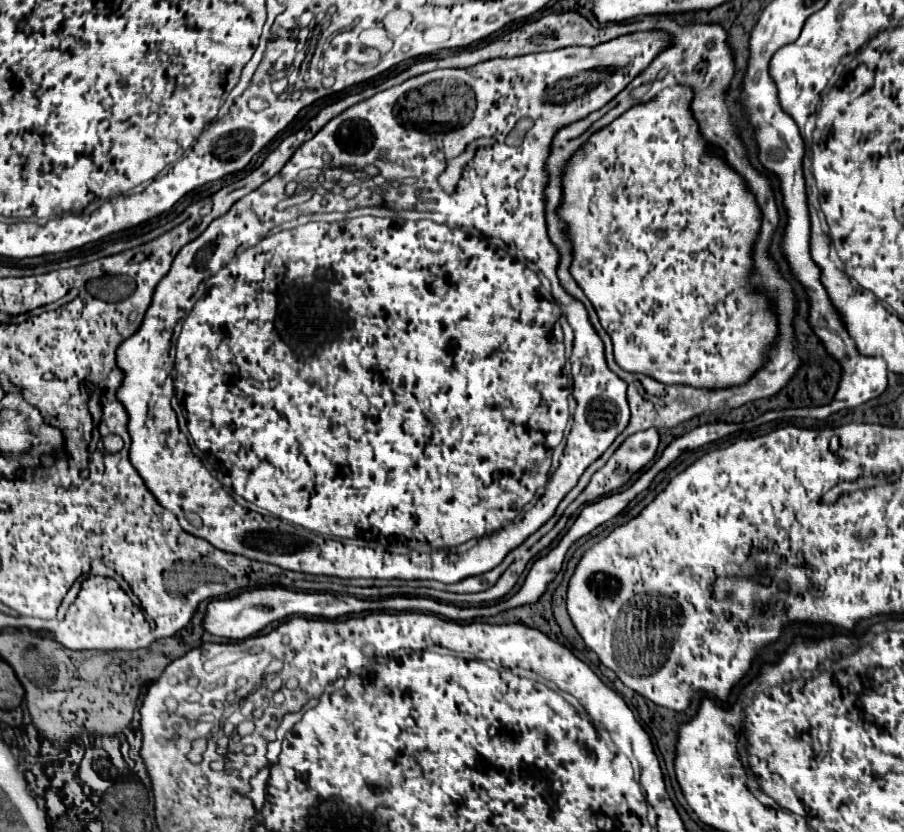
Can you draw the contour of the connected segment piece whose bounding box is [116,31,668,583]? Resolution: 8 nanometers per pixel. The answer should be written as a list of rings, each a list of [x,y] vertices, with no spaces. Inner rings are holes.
[[[648,31],[648,33],[632,33],[632,35],[624,35],[624,37],[618,37],[618,39],[612,39],[612,41],[608,41],[608,43],[600,43],[600,45],[596,45],[596,47],[564,47],[564,49],[558,49],[558,51],[550,51],[550,53],[532,53],[532,55],[522,55],[522,57],[512,57],[512,59],[490,59],[490,61],[484,61],[484,63],[478,63],[478,65],[472,65],[472,67],[466,67],[466,69],[438,69],[438,71],[430,71],[430,73],[424,73],[424,75],[418,75],[418,77],[414,77],[414,79],[408,79],[408,81],[406,81],[406,83],[402,83],[402,85],[396,85],[396,87],[392,87],[392,89],[386,89],[386,91],[382,91],[382,93],[376,93],[376,95],[374,95],[374,97],[370,97],[370,99],[366,99],[366,101],[362,101],[362,103],[358,103],[358,105],[354,105],[354,107],[350,107],[350,109],[346,109],[346,111],[344,111],[344,113],[342,113],[342,115],[338,115],[338,117],[334,117],[334,119],[332,119],[332,121],[330,121],[330,123],[328,123],[328,125],[326,125],[326,127],[324,127],[324,129],[322,129],[322,131],[320,131],[320,133],[316,133],[316,137],[312,137],[312,139],[310,139],[310,141],[306,141],[306,143],[304,143],[304,145],[302,145],[302,147],[300,147],[300,149],[298,149],[298,151],[296,151],[296,153],[294,153],[294,155],[292,155],[292,161],[288,161],[288,165],[284,165],[284,169],[282,169],[282,171],[280,171],[280,173],[278,173],[278,175],[276,175],[276,177],[274,177],[274,179],[272,179],[272,181],[268,181],[268,185],[260,185],[260,189],[256,189],[256,193],[250,193],[250,195],[246,195],[246,197],[242,197],[242,199],[240,199],[240,201],[236,201],[236,203],[234,203],[234,205],[232,205],[232,209],[230,209],[230,211],[228,211],[228,213],[226,213],[226,215],[222,215],[222,217],[218,217],[218,219],[214,219],[214,221],[212,221],[212,223],[210,223],[210,225],[208,225],[208,227],[206,227],[206,231],[204,231],[204,233],[202,233],[202,235],[198,235],[198,237],[196,237],[196,239],[194,239],[194,241],[190,241],[190,243],[188,243],[188,245],[184,245],[184,247],[182,247],[182,249],[180,249],[180,253],[178,253],[178,255],[176,255],[176,257],[174,257],[174,261],[172,261],[172,267],[170,267],[170,271],[168,271],[168,273],[166,273],[166,275],[164,275],[164,277],[162,277],[162,281],[160,281],[160,283],[158,283],[158,285],[156,285],[156,289],[154,289],[154,295],[152,295],[152,303],[150,303],[150,307],[148,307],[148,311],[146,311],[146,315],[144,315],[144,319],[142,319],[142,325],[140,325],[140,329],[138,329],[138,331],[136,331],[136,333],[134,333],[134,337],[128,337],[128,339],[126,339],[126,341],[124,341],[124,343],[122,343],[122,345],[120,345],[120,347],[118,347],[118,349],[116,349],[116,365],[118,365],[118,369],[120,369],[120,371],[122,371],[122,375],[124,375],[124,377],[122,377],[122,383],[120,383],[120,389],[118,389],[118,391],[116,391],[116,399],[118,399],[118,401],[120,401],[120,403],[122,403],[122,405],[124,405],[124,409],[126,409],[126,413],[128,413],[128,433],[130,433],[130,439],[132,439],[132,443],[130,443],[130,453],[128,453],[128,459],[130,459],[130,463],[132,463],[132,467],[134,467],[134,469],[136,469],[136,471],[138,471],[138,475],[140,475],[140,477],[142,477],[142,479],[144,479],[144,485],[146,485],[146,489],[148,489],[148,491],[150,491],[150,493],[152,493],[152,495],[154,495],[154,499],[158,499],[158,503],[160,503],[160,505],[164,505],[164,507],[166,507],[166,509],[168,509],[168,511],[172,511],[172,513],[176,513],[176,517],[178,517],[178,523],[180,523],[180,527],[182,527],[182,529],[184,529],[184,531],[186,531],[186,533],[190,533],[190,535],[194,535],[194,537],[202,537],[202,539],[206,539],[206,541],[208,541],[208,543],[210,543],[210,545],[214,545],[214,547],[216,547],[216,549],[220,549],[220,551],[226,551],[226,553],[234,553],[234,555],[242,555],[242,557],[248,557],[248,559],[256,559],[256,561],[262,561],[262,563],[272,563],[272,565],[278,565],[278,567],[282,567],[282,569],[288,569],[288,571],[302,571],[302,573],[312,573],[312,575],[330,575],[330,577],[342,577],[342,579],[352,579],[352,577],[370,577],[370,579],[436,579],[436,581],[442,581],[442,583],[458,583],[458,581],[462,581],[462,579],[466,579],[466,577],[474,577],[474,575],[480,575],[480,573],[486,573],[486,571],[490,571],[490,569],[494,569],[494,567],[496,567],[496,565],[500,565],[500,563],[502,563],[502,559],[504,559],[504,557],[506,557],[506,555],[508,555],[508,553],[510,553],[510,551],[512,551],[512,549],[516,549],[516,547],[518,547],[518,545],[522,545],[522,543],[524,543],[524,541],[526,541],[526,539],[528,539],[528,537],[530,537],[530,535],[532,535],[532,533],[534,533],[534,531],[538,531],[538,529],[540,529],[540,527],[542,527],[542,525],[544,525],[544,523],[546,523],[546,521],[548,521],[548,519],[550,519],[550,517],[552,517],[552,515],[554,515],[554,511],[556,511],[556,507],[558,507],[558,503],[560,503],[560,501],[562,501],[562,499],[564,499],[564,497],[566,497],[566,495],[568,495],[568,493],[570,493],[570,491],[572,491],[572,489],[574,489],[574,485],[576,485],[576,483],[578,483],[578,479],[580,479],[580,477],[582,477],[582,473],[584,473],[584,471],[586,471],[586,469],[588,469],[588,467],[590,467],[590,463],[594,463],[594,461],[596,461],[596,459],[598,459],[598,457],[600,457],[600,455],[602,455],[602,453],[604,453],[604,451],[606,451],[606,449],[608,449],[608,447],[610,447],[610,445],[612,445],[612,441],[614,441],[614,439],[616,439],[616,429],[620,429],[620,433],[622,433],[622,431],[624,431],[624,427],[626,427],[626,425],[628,425],[628,421],[630,421],[630,409],[628,409],[628,401],[626,401],[626,387],[628,387],[628,385],[626,385],[626,383],[624,383],[624,381],[622,381],[622,379],[620,379],[620,377],[618,377],[618,375],[616,375],[616,373],[612,373],[612,371],[610,371],[610,369],[608,369],[608,365],[606,365],[606,359],[604,359],[604,343],[602,343],[602,339],[600,339],[600,337],[598,337],[598,333],[596,333],[596,331],[594,331],[594,327],[592,327],[592,323],[588,323],[588,313],[586,313],[586,307],[584,307],[584,305],[582,305],[582,303],[580,303],[580,301],[578,301],[578,299],[574,299],[574,297],[572,297],[572,295],[568,295],[568,293],[566,293],[566,291],[564,291],[564,289],[562,289],[562,285],[560,285],[560,281],[558,281],[558,275],[556,275],[556,269],[558,269],[558,263],[560,263],[560,253],[558,253],[558,249],[556,249],[556,245],[554,245],[554,243],[552,243],[552,241],[550,241],[550,237],[548,237],[548,229],[546,229],[546,195],[544,195],[544,189],[546,189],[546,185],[548,185],[548,169],[546,169],[546,159],[548,159],[548,155],[550,155],[550,149],[552,149],[552,139],[554,139],[554,135],[556,135],[556,131],[558,131],[558,129],[562,129],[562,127],[566,127],[566,125],[570,125],[570,123],[574,123],[574,121],[580,121],[580,119],[584,119],[584,117],[588,117],[588,115],[590,115],[590,113],[592,113],[592,111],[598,111],[598,109],[600,109],[600,107],[604,107],[604,105],[606,105],[606,103],[608,103],[608,101],[610,101],[610,99],[612,99],[612,97],[616,97],[616,95],[618,95],[618,93],[620,93],[620,91],[622,91],[622,89],[624,89],[624,87],[626,87],[626,85],[628,85],[628,83],[630,83],[630,81],[632,81],[632,79],[634,79],[634,77],[636,77],[636,75],[638,75],[638,73],[640,73],[640,71],[642,71],[642,69],[646,69],[646,67],[648,67],[648,65],[650,65],[650,63],[652,63],[652,59],[654,59],[654,57],[656,57],[656,55],[658,55],[658,53],[660,53],[660,51],[664,51],[664,49],[666,49],[666,47],[668,47],[668,35],[666,35],[666,33],[664,33],[664,31]],[[416,91],[448,91],[448,93],[452,93],[452,95],[448,95],[448,99],[450,99],[450,101],[446,101],[446,103],[448,103],[448,105],[446,105],[446,109],[442,109],[442,111],[440,111],[440,121],[438,121],[438,125],[436,125],[436,127],[434,127],[434,125],[422,125],[422,131],[420,131],[420,127],[418,127],[418,125],[416,125],[416,119],[412,119],[412,121],[408,121],[408,119],[406,119],[406,121],[404,121],[404,119],[402,119],[402,117],[404,117],[404,115],[406,115],[406,117],[410,117],[410,113],[416,113],[416,109],[414,109],[414,107],[412,107],[412,109],[408,109],[408,103],[416,103]],[[522,117],[528,117],[528,119],[532,119],[532,121],[534,121],[534,125],[532,125],[532,129],[530,129],[530,131],[526,131],[526,135],[524,135],[524,139],[522,139],[522,145],[520,145],[520,147],[508,147],[508,145],[506,145],[506,143],[504,143],[504,139],[506,139],[506,135],[508,135],[508,133],[510,133],[510,131],[512,131],[512,129],[514,129],[514,125],[516,125],[516,123],[518,123],[518,119],[522,119]],[[480,137],[490,137],[490,139],[496,139],[496,143],[492,143],[492,145],[490,145],[490,147],[480,147],[480,149],[476,149],[476,155],[474,155],[474,157],[472,157],[472,159],[470,159],[470,161],[468,161],[468,163],[466,163],[466,165],[464,165],[464,169],[462,169],[462,177],[460,177],[460,183],[458,183],[458,185],[456,185],[456,189],[454,189],[454,193],[452,193],[452,195],[448,195],[448,193],[444,193],[444,189],[442,189],[442,187],[440,187],[440,185],[438,185],[438,175],[440,175],[440,173],[442,173],[442,171],[444,171],[444,165],[446,165],[446,159],[454,159],[454,157],[458,157],[458,155],[460,155],[460,153],[462,153],[462,151],[464,151],[464,149],[466,149],[466,147],[468,147],[468,145],[470,145],[470,143],[472,143],[472,141],[476,141],[476,139],[480,139]],[[326,151],[328,151],[328,153],[332,153],[332,161],[336,161],[336,165],[352,165],[352,167],[358,167],[358,169],[360,169],[360,165],[376,165],[376,167],[378,167],[378,169],[380,169],[380,173],[382,173],[382,175],[384,175],[384,177],[386,177],[386,179],[400,179],[400,177],[412,177],[412,179],[416,179],[416,183],[414,183],[414,185],[416,185],[416,189],[418,189],[418,191],[420,191],[420,199],[422,199],[422,203],[420,203],[420,209],[424,209],[424,211],[419,211],[419,210],[417,210],[417,209],[407,209],[407,210],[396,210],[396,209],[393,209],[393,205],[394,205],[394,204],[395,204],[395,203],[396,203],[396,202],[397,202],[397,200],[398,200],[398,198],[399,198],[399,196],[400,196],[400,195],[401,195],[401,194],[402,194],[402,191],[403,191],[403,190],[402,190],[402,188],[400,188],[400,189],[391,189],[391,190],[390,190],[390,191],[388,191],[388,192],[387,192],[387,193],[386,193],[386,194],[384,194],[384,195],[381,195],[381,194],[377,194],[377,193],[374,193],[374,192],[373,192],[373,191],[372,191],[372,190],[371,190],[371,188],[370,188],[370,187],[374,187],[374,186],[375,186],[375,185],[374,185],[374,182],[373,182],[373,180],[371,180],[371,179],[370,179],[370,180],[369,180],[369,181],[367,181],[367,182],[365,182],[365,183],[363,183],[363,185],[362,185],[362,187],[361,187],[361,190],[360,190],[360,192],[359,192],[359,194],[358,194],[358,195],[357,195],[357,196],[356,196],[356,197],[354,197],[354,198],[352,198],[352,199],[347,199],[347,198],[345,198],[345,197],[343,197],[343,196],[340,196],[340,195],[334,195],[334,194],[332,194],[332,193],[327,193],[327,194],[325,194],[325,195],[323,195],[323,196],[322,196],[322,195],[320,195],[320,196],[319,196],[319,194],[318,194],[318,193],[315,193],[315,194],[314,194],[314,195],[313,195],[313,196],[312,196],[312,198],[311,198],[311,199],[310,199],[310,200],[309,200],[309,201],[307,201],[307,202],[305,202],[305,203],[303,203],[303,204],[300,204],[300,205],[296,205],[296,206],[295,206],[295,208],[291,208],[291,209],[288,209],[288,208],[287,208],[287,209],[285,209],[285,210],[282,210],[282,211],[281,211],[281,216],[290,216],[290,218],[289,218],[289,220],[287,220],[287,221],[286,221],[286,222],[283,222],[283,223],[282,223],[282,224],[280,224],[280,225],[278,225],[278,226],[277,226],[277,227],[275,227],[275,228],[273,228],[273,229],[272,229],[272,227],[274,227],[274,225],[276,225],[276,223],[278,223],[278,221],[280,221],[280,211],[276,211],[276,205],[278,205],[278,203],[280,203],[280,201],[282,201],[282,199],[284,199],[284,197],[286,197],[286,185],[288,185],[288,183],[290,183],[290,181],[296,181],[296,179],[298,179],[298,173],[301,173],[301,172],[303,172],[303,170],[305,170],[305,169],[308,169],[308,167],[320,167],[320,161],[322,161],[322,153],[326,153]],[[310,221],[323,221],[323,222],[324,222],[324,221],[338,221],[338,223],[332,223],[332,227],[330,227],[330,225],[328,225],[328,223],[310,223]],[[508,247],[518,247],[518,249],[520,249],[520,257],[524,257],[524,259],[526,259],[526,261],[528,261],[528,263],[530,263],[530,265],[532,265],[532,269],[536,269],[536,271],[542,271],[542,273],[544,273],[544,275],[546,275],[546,277],[548,277],[548,279],[550,279],[550,283],[552,283],[552,287],[554,287],[554,297],[556,297],[556,299],[558,299],[558,301],[560,301],[560,307],[562,307],[562,309],[564,309],[564,313],[562,313],[562,311],[560,311],[560,307],[558,307],[558,303],[556,303],[556,301],[554,301],[554,297],[552,297],[552,295],[550,295],[550,293],[548,293],[548,291],[546,291],[546,289],[544,289],[544,287],[542,287],[542,283],[540,283],[540,279],[538,279],[538,275],[536,275],[536,273],[534,273],[534,271],[532,271],[532,269],[528,269],[528,267],[526,267],[526,265],[524,265],[524,263],[522,263],[522,261],[520,261],[520,259],[518,259],[518,257],[516,257],[516,255],[514,255],[514,253],[512,253],[512,251],[510,251],[510,249],[508,249]],[[204,277],[210,277],[210,279],[208,279],[208,281],[206,281],[206,293],[204,293],[204,297],[200,297],[200,299],[198,299],[198,301],[196,301],[196,303],[194,303],[194,307],[192,307],[192,295],[194,295],[194,291],[196,291],[196,287],[198,287],[198,283],[200,283],[200,281],[202,281],[202,279],[204,279]],[[560,313],[562,313],[562,315],[566,315],[566,319],[568,319],[568,321],[570,321],[570,325],[572,325],[572,329],[574,329],[574,351],[572,351],[572,355],[571,355],[571,357],[570,357],[570,359],[569,359],[569,362],[570,362],[570,364],[571,364],[571,375],[572,375],[572,382],[573,382],[573,383],[572,383],[572,388],[571,388],[571,390],[572,390],[572,392],[571,392],[571,394],[572,394],[572,395],[570,395],[570,383],[568,383],[568,375],[566,375],[566,373],[564,373],[564,365],[566,365],[566,355],[564,355],[564,343],[562,343],[562,337],[564,337],[564,335],[562,335],[562,327],[560,327]],[[176,317],[184,317],[184,321],[182,321],[182,331],[180,331],[180,337],[178,337],[178,341],[176,341],[176,361],[174,361],[174,345],[172,345],[172,327],[174,327],[174,325],[176,325],[176,323],[178,323],[178,321],[176,321]],[[174,389],[176,389],[176,397],[178,397],[178,401],[180,401],[180,403],[182,403],[182,409],[184,409],[184,417],[186,417],[186,425],[188,425],[188,431],[190,431],[190,435],[192,435],[192,439],[194,439],[194,445],[196,445],[196,447],[198,447],[198,451],[200,451],[200,453],[208,453],[208,455],[212,455],[212,457],[214,457],[214,459],[216,459],[216,461],[218,461],[218,463],[220,463],[220,467],[222,467],[222,469],[224,469],[224,471],[226,471],[226,473],[224,473],[224,479],[226,479],[226,481],[228,481],[228,487],[230,487],[230,489],[232,489],[232,491],[234,491],[234,493],[236,493],[236,495],[240,495],[240,497],[242,497],[242,499],[246,499],[246,501],[248,501],[248,503],[252,503],[252,505],[256,505],[256,507],[260,507],[260,509],[264,509],[264,511],[266,511],[266,513],[268,513],[268,515],[272,515],[272,517],[276,517],[276,519],[282,519],[282,521],[288,521],[288,523],[290,523],[290,527],[292,527],[292,529],[288,529],[288,531],[286,531],[286,539],[274,539],[274,535],[272,535],[272,531],[278,531],[278,529],[280,529],[280,525],[276,525],[276,523],[274,523],[274,525],[272,525],[272,521],[264,521],[264,517],[260,517],[260,515],[258,515],[258,513],[252,513],[252,511],[248,511],[248,509],[242,509],[242,507],[238,507],[238,505],[236,505],[236,503],[234,503],[234,501],[232,501],[232,497],[228,497],[228,493],[226,493],[226,491],[224,491],[224,489],[222,489],[222,485],[220,485],[220,483],[218,483],[218,479],[214,479],[214,477],[212,477],[212,475],[210,475],[210,473],[208,473],[208,469],[206,469],[206,467],[204,467],[204,465],[202,465],[202,463],[200,463],[200,459],[198,459],[198,457],[196,457],[196,455],[194,455],[194,453],[192,453],[192,449],[190,449],[190,445],[188,445],[188,439],[186,439],[186,437],[184,437],[184,433],[180,433],[180,429],[178,429],[178,421],[176,421],[176,413],[174,413],[174,411],[172,411],[172,407],[170,407],[170,399],[172,399],[172,397],[174,397]],[[573,416],[574,416],[574,427],[572,427],[572,433],[570,433],[570,435],[568,435],[568,445],[566,445],[566,443],[567,443],[567,440],[566,440],[566,439],[563,439],[563,441],[562,441],[562,437],[564,437],[564,429],[566,429],[566,425],[568,425],[568,419],[570,419],[570,418],[571,418],[571,419],[572,419],[572,418],[573,418]],[[544,485],[546,485],[546,491],[544,491],[544,495],[542,495],[542,497],[540,497],[540,499],[538,499],[538,501],[536,501],[536,505],[534,505],[534,507],[532,507],[532,509],[530,509],[530,511],[526,511],[526,513],[524,513],[524,517],[522,517],[522,519],[520,519],[520,521],[518,521],[518,523],[516,523],[516,517],[518,517],[518,515],[522,515],[522,509],[524,509],[524,507],[526,507],[526,505],[528,505],[528,503],[530,503],[530,501],[532,501],[532,499],[534,499],[534,495],[536,495],[536,491],[538,491],[538,489],[540,489],[540,487],[544,487]],[[188,515],[198,515],[198,517],[200,517],[200,521],[202,521],[202,525],[192,525],[192,523],[190,523],[190,521],[188,521]],[[364,533],[372,533],[372,543],[374,543],[374,545],[372,545],[372,547],[360,547],[360,545],[354,545],[354,543],[348,543],[348,545],[344,545],[344,543],[340,543],[340,541],[338,541],[338,539],[340,539],[340,537],[342,537],[342,539],[356,539],[356,537],[360,537],[360,535],[364,535]],[[472,539],[476,539],[476,545],[474,545],[474,547],[472,547],[472,549],[468,549],[468,551],[466,551],[466,553],[452,553],[452,551],[448,551],[448,549],[452,549],[452,547],[456,547],[456,545],[460,545],[460,543],[464,543],[464,541],[472,541]]]

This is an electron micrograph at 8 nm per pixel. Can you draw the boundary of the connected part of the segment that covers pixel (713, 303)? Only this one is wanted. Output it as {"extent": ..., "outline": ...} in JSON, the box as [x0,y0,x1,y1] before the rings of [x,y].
{"extent":[558,85,776,389],"outline":[[[674,85],[672,89],[664,89],[654,103],[634,105],[618,119],[614,119],[608,127],[594,133],[584,147],[568,161],[564,171],[564,201],[558,213],[568,223],[568,233],[574,241],[574,261],[572,261],[572,277],[582,287],[590,303],[594,305],[600,325],[612,337],[616,363],[624,371],[644,373],[666,385],[700,385],[708,389],[726,389],[728,385],[740,385],[740,381],[748,381],[756,369],[760,369],[760,361],[764,361],[764,351],[772,347],[776,337],[776,319],[768,311],[768,299],[760,293],[754,293],[750,285],[752,275],[752,257],[750,249],[760,231],[762,213],[756,205],[754,195],[746,189],[744,179],[732,171],[726,161],[718,155],[708,155],[708,145],[698,133],[698,123],[688,113],[688,101],[692,101],[692,89],[680,89]]]}

